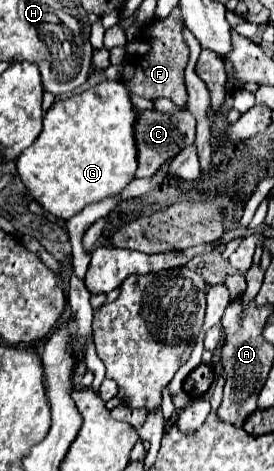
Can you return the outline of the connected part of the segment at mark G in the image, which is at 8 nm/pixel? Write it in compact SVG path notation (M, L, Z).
M103 81L55 103L43 117L43 131L17 159L17 175L49 213L71 219L83 207L119 195L139 167L135 145L137 113L119 81Z

